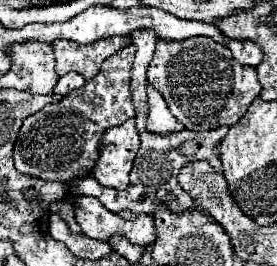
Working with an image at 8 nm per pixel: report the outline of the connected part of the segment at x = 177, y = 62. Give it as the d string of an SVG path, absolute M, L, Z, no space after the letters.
M204 36L182 42L158 40L154 58L148 66L148 82L162 92L170 112L192 130L236 124L246 114L250 102L260 94L256 68L242 66L224 44Z

